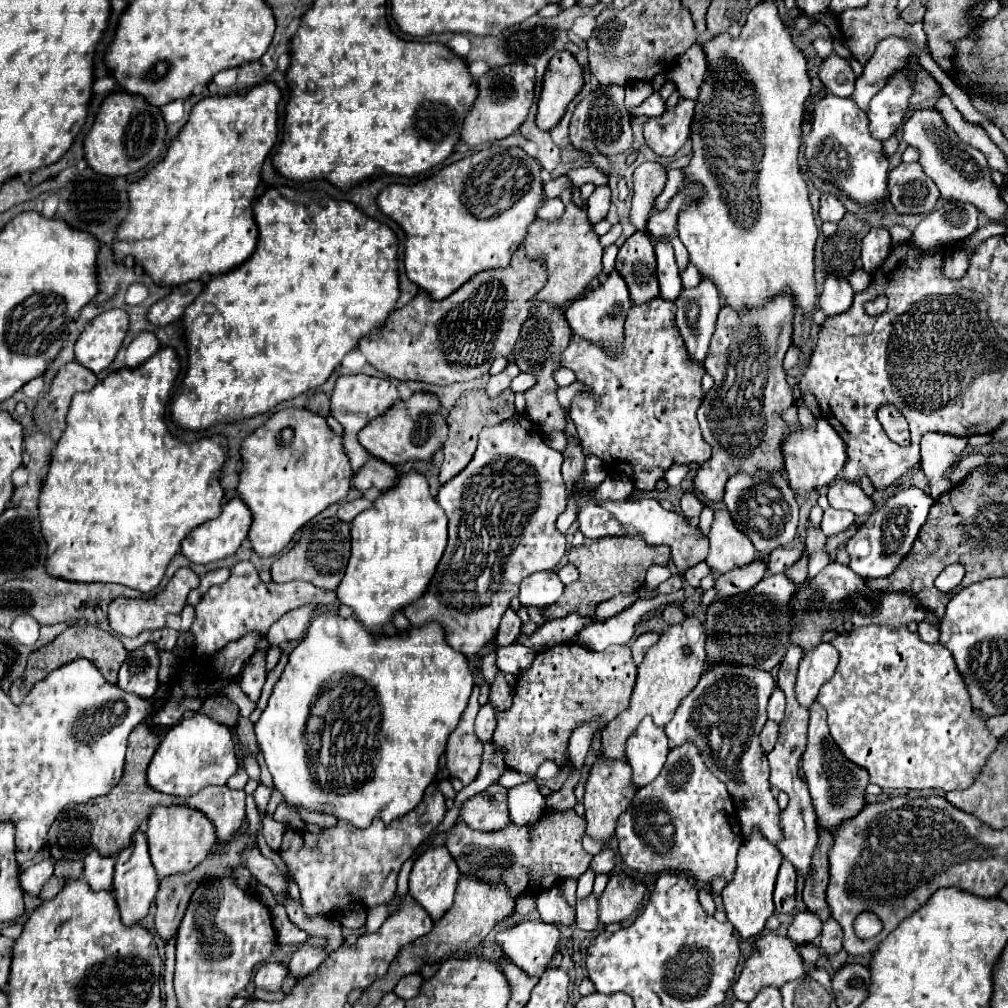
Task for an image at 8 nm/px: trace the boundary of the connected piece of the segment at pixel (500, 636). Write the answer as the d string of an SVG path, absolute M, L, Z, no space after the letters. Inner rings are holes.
M508 608L502 616L502 622L500 622L500 628L498 628L498 634L496 634L496 640L498 640L498 648L502 646L510 646L516 642L518 634L520 634L520 618L516 616L516 612L512 608Z

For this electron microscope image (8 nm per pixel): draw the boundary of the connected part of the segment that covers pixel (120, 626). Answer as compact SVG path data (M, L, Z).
M180 568L172 580L168 582L168 586L156 594L154 598L148 598L148 600L132 600L132 598L116 598L110 608L108 608L108 622L110 622L110 628L116 632L116 634L122 634L122 636L128 636L128 638L134 638L138 636L140 632L144 630L160 630L166 626L166 616L168 614L180 614L182 608L186 606L186 596L192 588L198 588L198 582L200 578L190 570L190 568Z

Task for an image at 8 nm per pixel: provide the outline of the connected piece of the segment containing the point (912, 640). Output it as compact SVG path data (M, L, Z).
M864 626L832 640L840 652L834 676L820 688L818 702L828 712L828 726L840 752L856 766L868 770L870 782L880 788L938 788L964 790L976 782L986 760L998 746L998 738L986 728L986 720L974 714L970 692L960 676L950 650L940 642L922 642L906 626Z

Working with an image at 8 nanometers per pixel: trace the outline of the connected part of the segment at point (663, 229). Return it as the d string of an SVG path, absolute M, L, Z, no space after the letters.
M692 184L692 186L688 186L688 188L682 188L682 190L670 200L670 204L666 206L666 210L658 212L656 208L652 208L652 210L650 210L650 216L648 216L648 226L646 226L648 234L650 234L654 240L656 240L656 238L670 238L672 232L674 232L674 228L676 228L676 224L678 224L680 206L684 204L686 198L696 198L700 192L702 192L700 186Z

